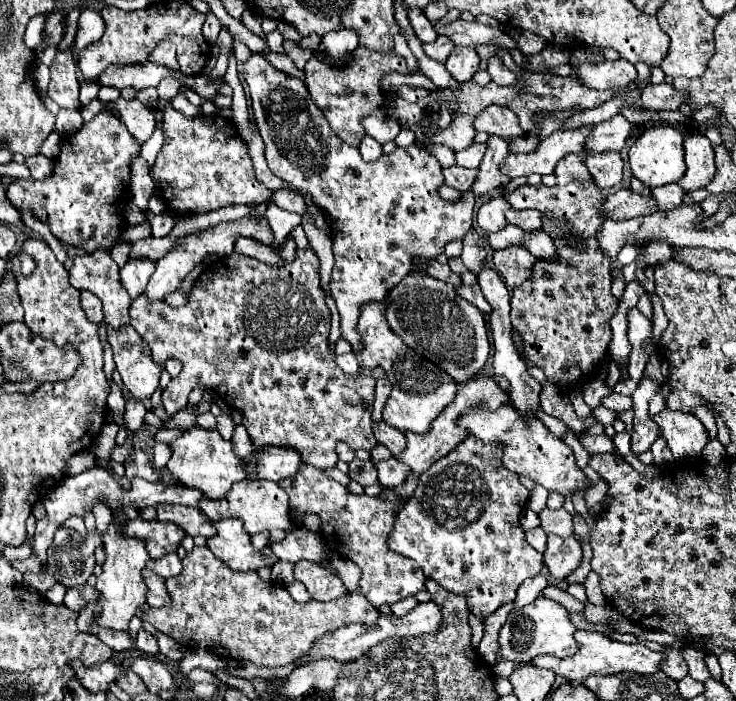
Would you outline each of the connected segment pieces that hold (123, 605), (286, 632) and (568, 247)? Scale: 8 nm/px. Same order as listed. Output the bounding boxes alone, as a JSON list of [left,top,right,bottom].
[[96,505,150,629],[144,547,380,667],[506,181,618,389]]

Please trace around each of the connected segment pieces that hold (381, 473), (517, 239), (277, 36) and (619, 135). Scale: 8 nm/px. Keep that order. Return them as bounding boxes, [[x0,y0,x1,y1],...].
[[374,459,410,487],[486,225,524,249],[266,30,284,54],[586,115,632,155]]

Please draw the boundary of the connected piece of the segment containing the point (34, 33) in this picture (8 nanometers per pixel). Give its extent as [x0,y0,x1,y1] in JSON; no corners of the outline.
[26,15,46,49]

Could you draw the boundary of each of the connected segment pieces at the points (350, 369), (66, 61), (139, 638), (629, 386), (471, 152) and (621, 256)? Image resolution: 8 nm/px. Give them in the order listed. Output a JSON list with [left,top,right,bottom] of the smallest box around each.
[[336,351,360,375],[48,51,78,109],[136,629,158,653],[614,308,652,395],[456,143,486,169],[618,245,638,265]]

